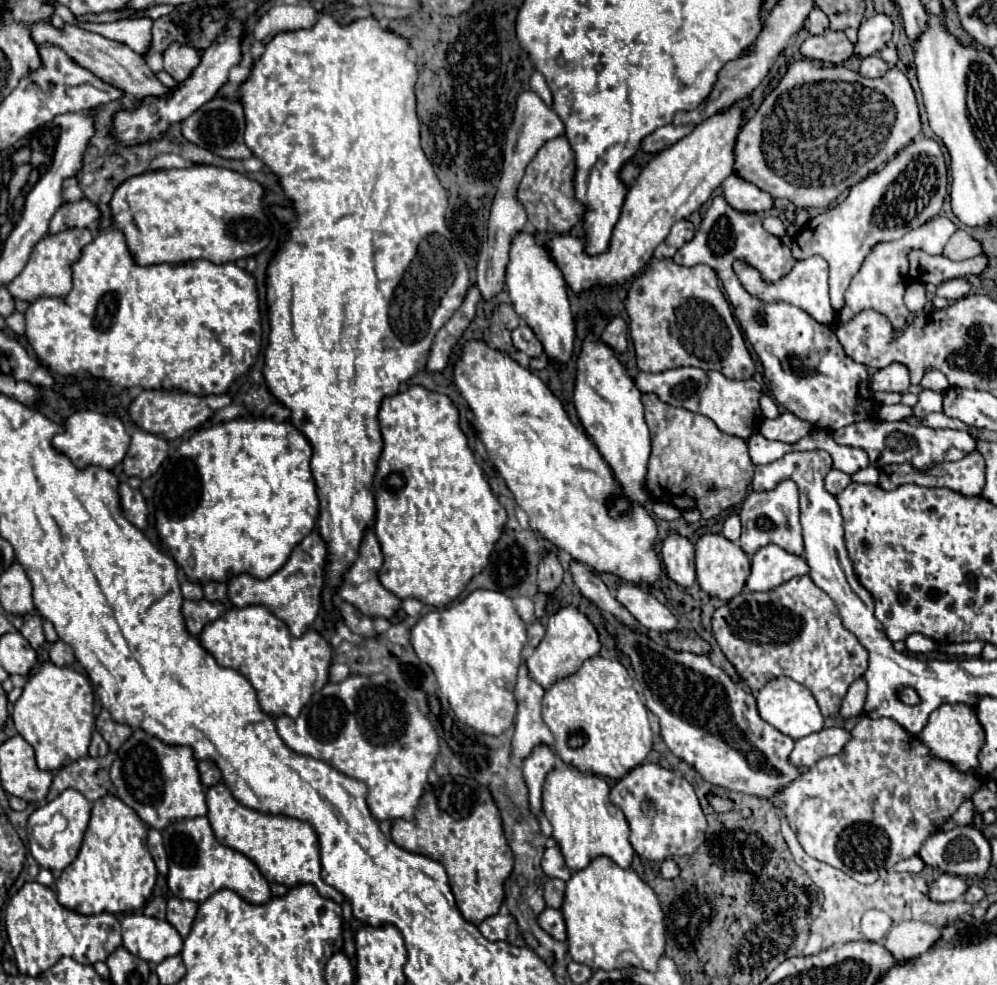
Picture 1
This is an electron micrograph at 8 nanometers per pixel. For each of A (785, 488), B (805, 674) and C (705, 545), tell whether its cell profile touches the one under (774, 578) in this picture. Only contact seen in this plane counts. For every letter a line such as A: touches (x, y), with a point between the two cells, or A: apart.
A: touches (779, 547)
B: touches (776, 586)
C: touches (748, 572)

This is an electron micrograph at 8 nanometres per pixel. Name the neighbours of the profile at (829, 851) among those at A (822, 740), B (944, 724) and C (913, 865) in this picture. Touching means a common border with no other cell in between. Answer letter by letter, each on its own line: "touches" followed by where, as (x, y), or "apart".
A: touches (831, 755)
B: touches (944, 760)
C: touches (904, 859)

